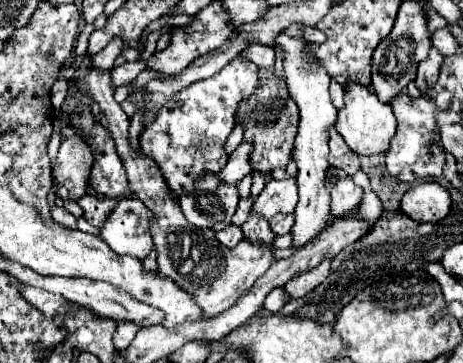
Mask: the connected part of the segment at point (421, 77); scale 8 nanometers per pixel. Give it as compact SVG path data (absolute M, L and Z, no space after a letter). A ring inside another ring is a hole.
M432 48L430 50L430 56L418 64L416 86L420 90L424 90L426 86L430 86L430 82L434 82L434 78L438 78L440 68L442 68L442 62L444 62L444 56L436 48Z

